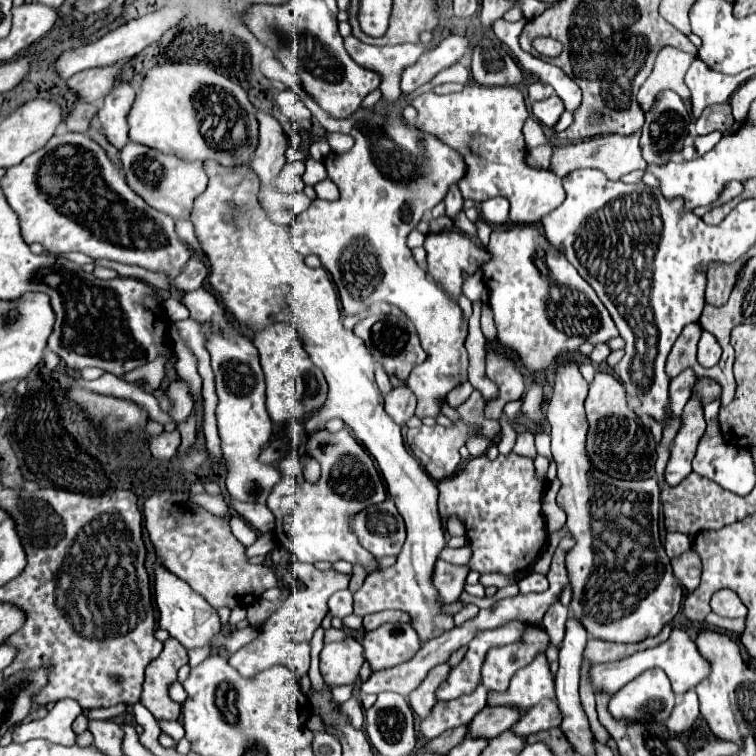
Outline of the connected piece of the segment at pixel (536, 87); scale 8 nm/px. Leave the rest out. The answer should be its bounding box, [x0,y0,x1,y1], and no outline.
[528,83,554,101]

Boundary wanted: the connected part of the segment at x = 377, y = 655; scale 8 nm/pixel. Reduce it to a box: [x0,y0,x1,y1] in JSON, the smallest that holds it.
[362,623,420,671]

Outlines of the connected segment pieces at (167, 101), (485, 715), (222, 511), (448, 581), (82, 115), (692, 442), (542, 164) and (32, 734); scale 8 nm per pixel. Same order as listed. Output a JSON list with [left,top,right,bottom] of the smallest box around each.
[[128,59,258,167],[470,707,524,739],[192,493,230,517],[434,559,470,603],[66,103,98,133],[666,431,700,487],[526,143,552,169],[12,699,82,745]]

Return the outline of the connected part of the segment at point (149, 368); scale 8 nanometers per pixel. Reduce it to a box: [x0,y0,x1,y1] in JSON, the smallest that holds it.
[121,355,168,389]

